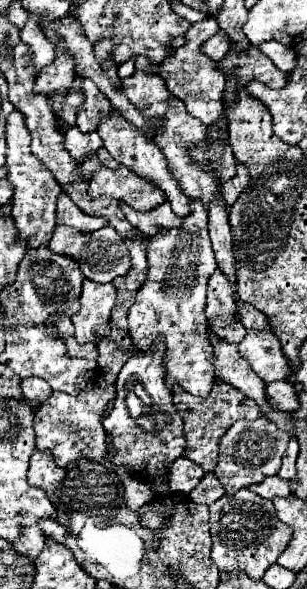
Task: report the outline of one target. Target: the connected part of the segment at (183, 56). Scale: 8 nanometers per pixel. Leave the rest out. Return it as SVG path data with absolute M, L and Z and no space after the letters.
M207 17L201 23L193 23L191 29L185 33L187 43L179 49L175 49L173 55L169 55L163 63L159 63L159 77L165 81L167 89L183 99L187 111L201 119L205 125L211 125L221 117L223 111L223 87L225 87L225 75L215 69L215 61L201 53L201 45L219 31L215 17Z

